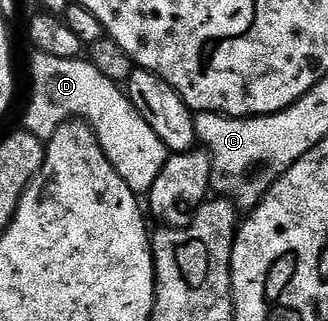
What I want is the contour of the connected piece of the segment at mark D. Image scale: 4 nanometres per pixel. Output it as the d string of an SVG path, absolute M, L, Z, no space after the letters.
M38 52L32 56L29 77L33 80L33 90L25 109L24 132L48 139L63 123L83 121L93 129L103 155L107 155L111 167L119 171L127 187L138 195L148 194L171 154L163 139L143 120L143 115L135 111L128 92L116 80L103 75L88 59L55 59L55 55Z

